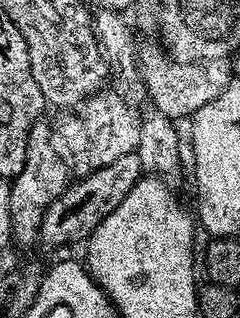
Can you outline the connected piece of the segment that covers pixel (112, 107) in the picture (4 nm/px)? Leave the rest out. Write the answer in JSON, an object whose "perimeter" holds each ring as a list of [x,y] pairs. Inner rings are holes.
{"perimeter":[[[105,90],[94,93],[85,99],[69,118],[55,130],[59,149],[72,173],[84,176],[95,172],[100,166],[106,166],[119,160],[119,156],[132,154],[137,149],[137,137],[141,131],[138,115],[129,111],[129,106],[117,94]]]}

